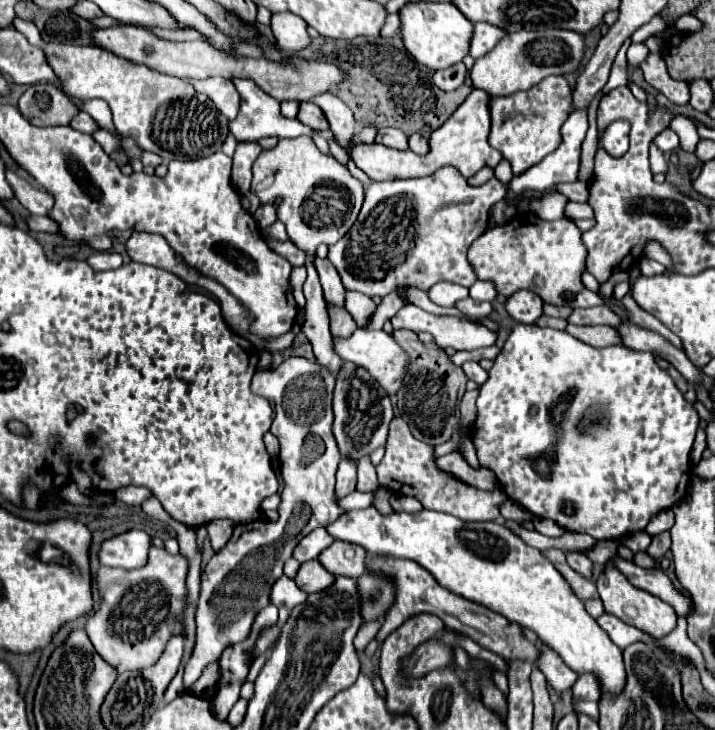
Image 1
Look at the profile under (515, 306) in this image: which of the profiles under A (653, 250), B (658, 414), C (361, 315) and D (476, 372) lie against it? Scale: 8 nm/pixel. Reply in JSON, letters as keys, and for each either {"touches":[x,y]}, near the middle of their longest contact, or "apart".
{"A":"apart","B":{"touches":[525,323]},"C":"apart","D":"apart"}

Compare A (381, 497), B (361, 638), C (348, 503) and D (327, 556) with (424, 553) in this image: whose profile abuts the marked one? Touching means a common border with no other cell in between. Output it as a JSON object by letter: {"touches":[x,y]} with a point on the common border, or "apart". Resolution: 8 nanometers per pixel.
{"A":{"touches":[380,512]},"B":"apart","C":{"touches":[360,508]},"D":{"touches":[353,544]}}

